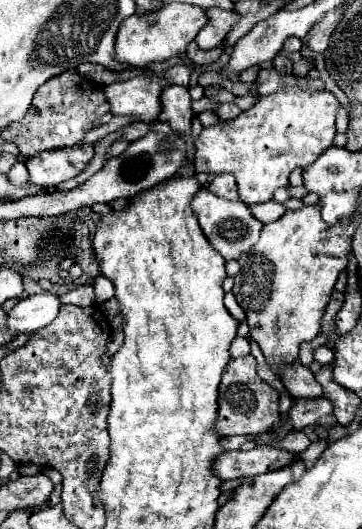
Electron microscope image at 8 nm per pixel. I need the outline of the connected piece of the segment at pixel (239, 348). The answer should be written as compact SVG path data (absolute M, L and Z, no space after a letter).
M234 338L230 352L232 352L234 358L236 358L236 356L246 356L246 354L250 354L250 344L248 344L248 340L246 340L246 338Z

